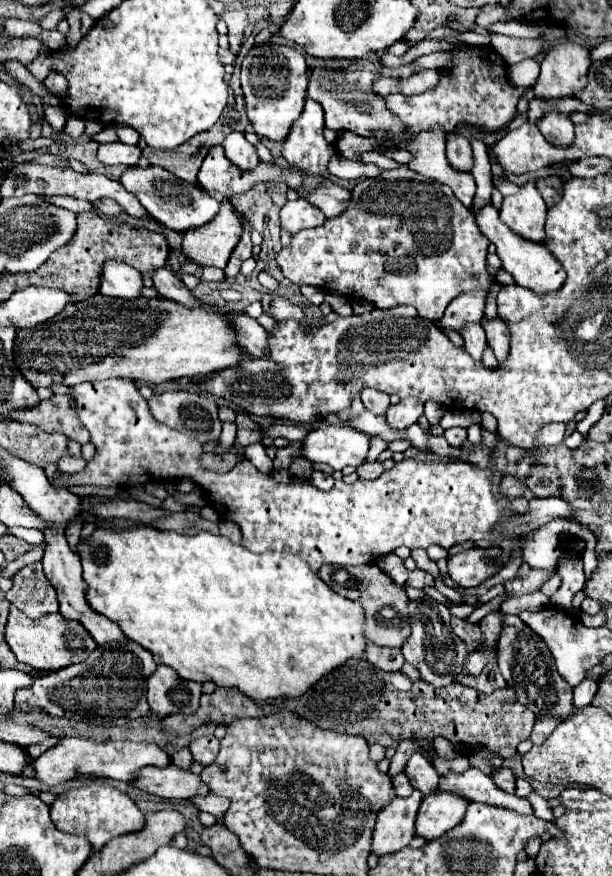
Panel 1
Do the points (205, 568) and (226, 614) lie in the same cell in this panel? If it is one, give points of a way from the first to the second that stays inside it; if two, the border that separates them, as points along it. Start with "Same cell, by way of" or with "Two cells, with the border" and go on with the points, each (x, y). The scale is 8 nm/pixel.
Same cell, by way of (215, 592)

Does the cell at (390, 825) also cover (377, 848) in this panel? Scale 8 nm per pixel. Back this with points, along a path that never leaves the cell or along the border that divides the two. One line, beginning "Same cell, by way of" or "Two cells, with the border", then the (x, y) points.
Same cell, by way of (379, 841)

